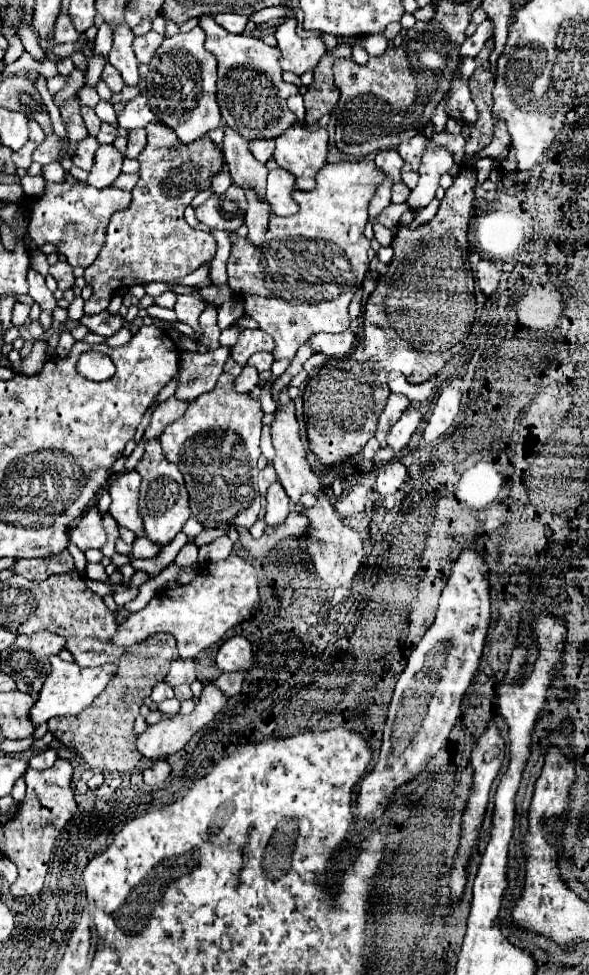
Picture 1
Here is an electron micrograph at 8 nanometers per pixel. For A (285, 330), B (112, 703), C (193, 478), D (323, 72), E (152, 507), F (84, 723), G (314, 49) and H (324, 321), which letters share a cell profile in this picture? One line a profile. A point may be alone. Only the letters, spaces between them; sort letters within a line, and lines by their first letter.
A H
B F
C
D
E
G

